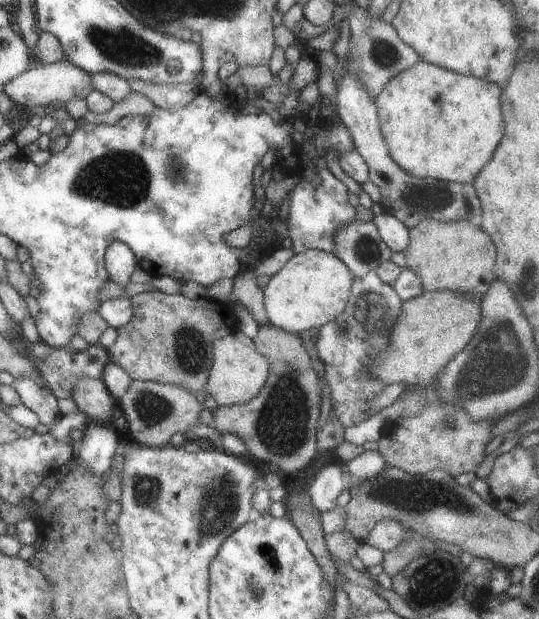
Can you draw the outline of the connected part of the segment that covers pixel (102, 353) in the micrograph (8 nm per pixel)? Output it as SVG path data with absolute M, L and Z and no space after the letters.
M36 342L28 349L28 355L36 371L45 381L47 389L57 399L67 399L72 395L72 387L78 383L80 377L84 379L100 379L107 363L107 353L100 345L90 345L83 351L70 351L68 347L54 348L43 342Z

